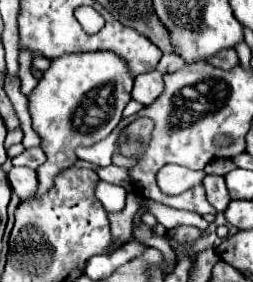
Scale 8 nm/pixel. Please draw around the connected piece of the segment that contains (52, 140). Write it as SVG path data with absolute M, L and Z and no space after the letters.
M79 52L65 54L51 60L43 78L29 96L29 110L33 118L33 130L41 138L41 148L47 154L47 162L37 168L37 192L33 200L41 198L47 188L51 190L55 176L77 162L75 146L91 146L111 134L119 124L121 112L131 100L133 74L117 54L105 52Z

